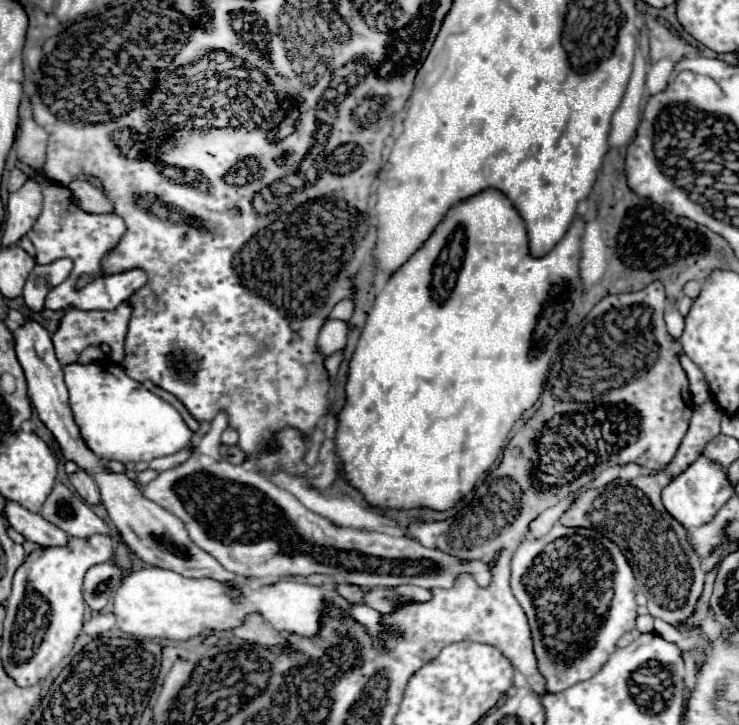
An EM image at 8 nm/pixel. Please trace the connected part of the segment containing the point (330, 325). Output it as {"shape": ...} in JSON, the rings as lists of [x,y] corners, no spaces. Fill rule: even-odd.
{"shape":[[[329,319],[321,333],[319,333],[319,341],[317,341],[317,347],[323,355],[331,355],[335,353],[337,349],[343,349],[347,345],[347,331],[349,331],[349,325],[347,321],[335,321],[335,319]]]}

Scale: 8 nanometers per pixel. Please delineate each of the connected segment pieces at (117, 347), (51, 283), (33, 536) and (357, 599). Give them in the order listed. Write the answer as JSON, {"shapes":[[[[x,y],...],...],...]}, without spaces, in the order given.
{"shapes":[[[[121,303],[113,311],[81,311],[69,307],[65,315],[59,321],[58,329],[51,334],[54,350],[59,363],[64,367],[77,361],[79,353],[89,347],[89,345],[101,345],[107,343],[111,347],[111,359],[113,362],[120,363],[125,355],[125,333],[127,333],[127,323],[129,323],[131,307],[129,303]]],[[[59,259],[49,265],[37,265],[31,271],[31,275],[25,283],[25,289],[23,289],[23,297],[25,297],[25,303],[29,305],[29,309],[35,313],[41,311],[47,291],[53,289],[55,285],[59,285],[61,281],[65,281],[67,275],[71,273],[71,269],[73,269],[73,261],[69,261],[69,259]]],[[[7,501],[3,507],[3,515],[7,523],[21,533],[27,541],[37,543],[41,547],[59,547],[67,543],[67,533],[45,521],[41,515],[27,511],[15,501]]],[[[345,585],[343,587],[343,597],[345,601],[349,601],[349,605],[363,605],[363,589],[357,587],[357,585]]]]}

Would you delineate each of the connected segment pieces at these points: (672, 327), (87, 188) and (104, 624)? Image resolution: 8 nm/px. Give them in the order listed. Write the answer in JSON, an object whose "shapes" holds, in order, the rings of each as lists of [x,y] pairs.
{"shapes":[[[[671,311],[665,315],[665,323],[667,323],[667,331],[673,339],[677,339],[683,331],[683,315],[679,311]]],[[[71,181],[67,189],[73,193],[77,205],[81,205],[81,209],[85,209],[87,213],[111,213],[113,211],[113,203],[105,197],[103,189],[97,189],[87,181]]],[[[107,613],[107,615],[95,615],[91,621],[85,621],[83,625],[83,633],[87,635],[101,635],[109,629],[115,627],[115,615]]]]}

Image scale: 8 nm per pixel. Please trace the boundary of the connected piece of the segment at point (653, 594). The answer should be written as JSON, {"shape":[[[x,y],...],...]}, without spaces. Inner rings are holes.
{"shape":[[[713,399],[705,401],[701,407],[695,407],[689,431],[667,469],[651,477],[637,477],[631,481],[615,481],[605,487],[585,489],[573,499],[569,509],[559,519],[559,523],[567,527],[595,527],[599,533],[605,533],[607,539],[615,541],[631,563],[639,587],[647,593],[649,601],[653,601],[647,603],[649,613],[671,623],[679,631],[687,631],[683,621],[693,613],[693,607],[703,591],[705,573],[699,567],[699,555],[687,539],[687,529],[663,507],[661,491],[703,453],[705,445],[713,437],[719,435],[721,417],[723,411]]]}

